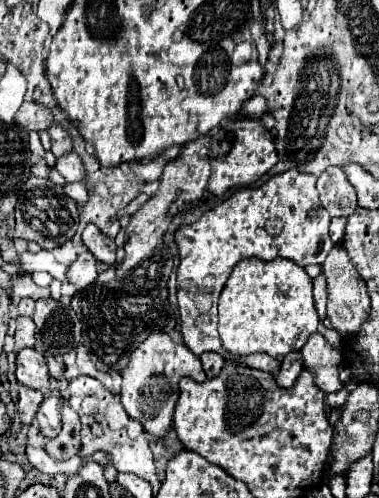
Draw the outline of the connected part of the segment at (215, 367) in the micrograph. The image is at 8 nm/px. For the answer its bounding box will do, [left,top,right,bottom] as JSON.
[199,352,223,378]

